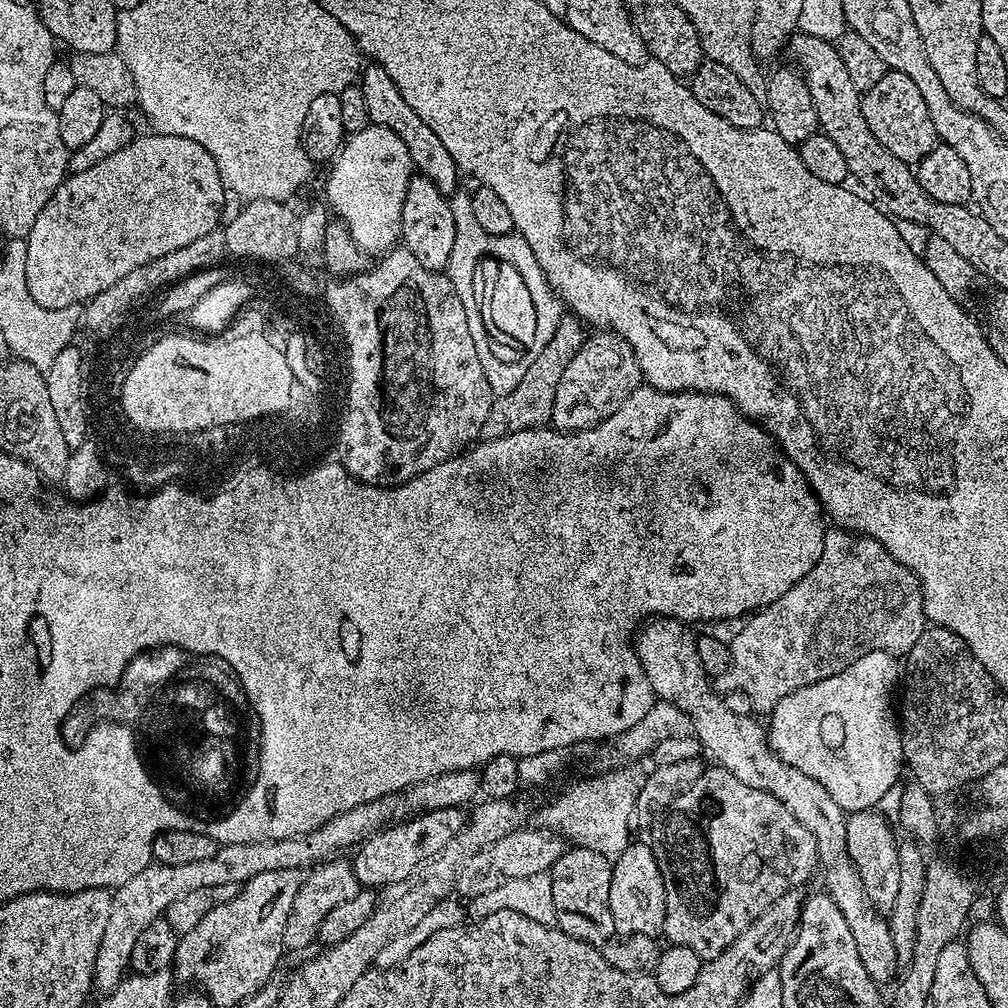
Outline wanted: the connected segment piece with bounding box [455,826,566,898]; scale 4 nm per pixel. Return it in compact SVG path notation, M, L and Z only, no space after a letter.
M521 826L515 832L506 834L506 838L498 838L498 842L471 853L465 859L468 861L465 862L464 869L455 873L455 891L464 898L481 896L490 894L490 890L498 890L498 886L506 886L506 882L514 878L530 878L534 874L545 874L551 870L554 862L558 862L558 858L566 850L565 841L544 830L527 832L526 829L527 827Z

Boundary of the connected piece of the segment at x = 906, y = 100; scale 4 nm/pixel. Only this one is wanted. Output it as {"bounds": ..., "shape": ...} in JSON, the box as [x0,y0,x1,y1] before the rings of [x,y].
{"bounds":[862,71,938,166],"shape":[[[893,71],[885,76],[878,86],[863,93],[862,103],[864,117],[874,138],[878,138],[878,142],[882,142],[882,146],[890,150],[894,158],[903,160],[909,166],[916,166],[936,151],[938,137],[928,103],[922,96],[922,90],[918,90],[918,86],[914,86],[906,74]]]}

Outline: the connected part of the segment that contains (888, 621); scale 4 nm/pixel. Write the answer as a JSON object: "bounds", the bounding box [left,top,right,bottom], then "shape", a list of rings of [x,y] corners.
{"bounds":[730,526,925,714],"shape":[[[832,526],[824,533],[822,554],[814,567],[797,584],[792,584],[790,590],[786,590],[786,594],[782,594],[782,598],[778,598],[766,608],[759,609],[755,614],[749,615],[741,623],[740,633],[730,642],[732,649],[730,680],[736,683],[733,684],[735,691],[749,696],[752,707],[757,713],[764,712],[764,714],[768,714],[771,713],[773,708],[781,707],[787,701],[784,700],[787,696],[792,696],[795,692],[802,691],[803,688],[811,689],[826,678],[834,678],[838,674],[842,674],[842,670],[846,670],[846,666],[850,666],[855,660],[862,658],[866,654],[871,652],[907,654],[914,646],[914,642],[918,642],[918,638],[924,633],[925,627],[924,595],[921,594],[920,585],[912,572],[899,564],[872,536],[850,532],[847,528]]]}

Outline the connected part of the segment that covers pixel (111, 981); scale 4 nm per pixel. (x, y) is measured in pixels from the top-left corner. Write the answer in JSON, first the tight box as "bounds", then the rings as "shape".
{"bounds":[92,844,253,994],"shape":[[[225,844],[217,849],[216,853],[213,851],[199,858],[183,860],[181,864],[159,862],[147,864],[138,874],[134,874],[134,878],[130,878],[130,882],[112,892],[106,934],[102,934],[102,942],[98,946],[98,954],[92,967],[92,982],[97,993],[100,991],[100,994],[111,994],[121,984],[125,979],[126,969],[132,963],[132,951],[138,934],[142,934],[142,930],[146,930],[150,922],[161,919],[167,913],[170,902],[178,902],[178,898],[190,894],[190,890],[200,890],[219,884],[242,886],[252,879],[253,845]]]}

